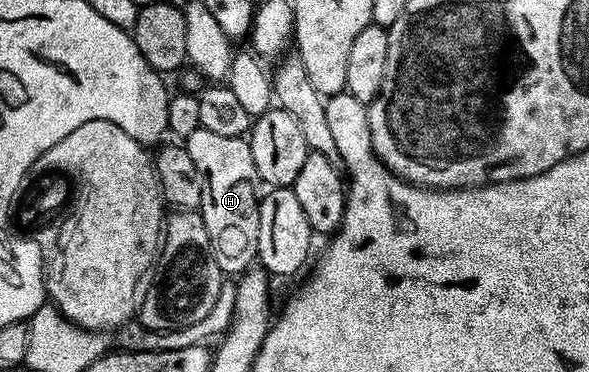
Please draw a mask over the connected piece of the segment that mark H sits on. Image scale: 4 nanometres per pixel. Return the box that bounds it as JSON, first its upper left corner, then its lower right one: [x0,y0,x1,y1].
[183,127,262,274]

